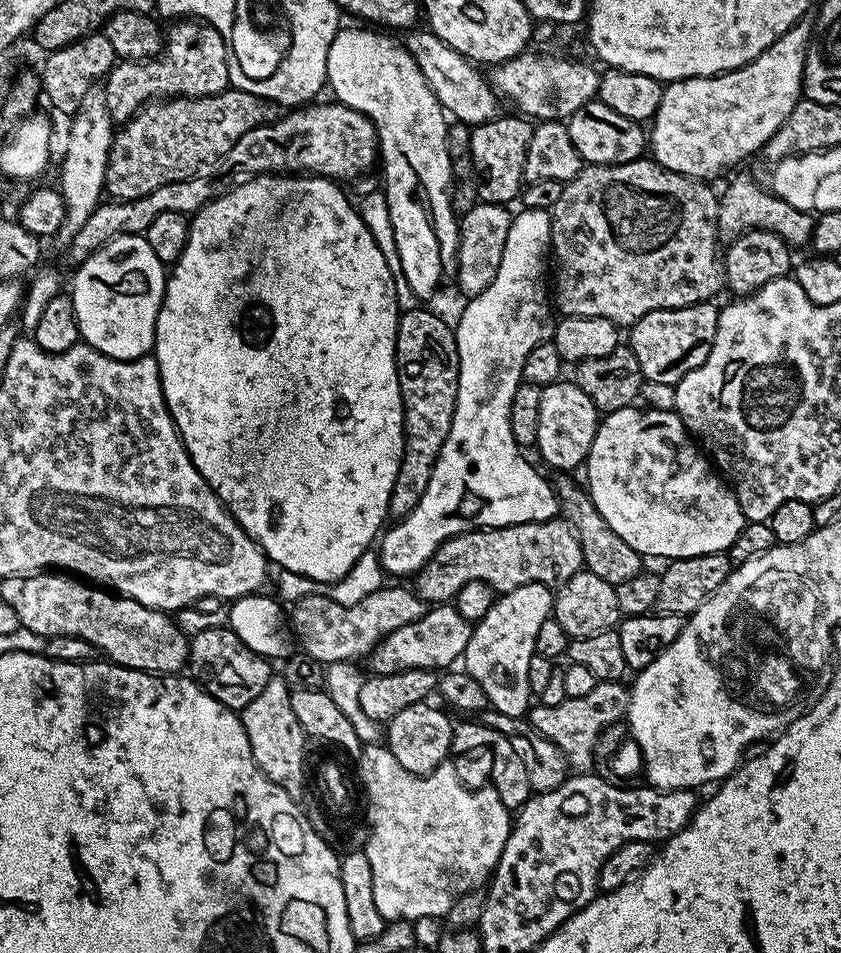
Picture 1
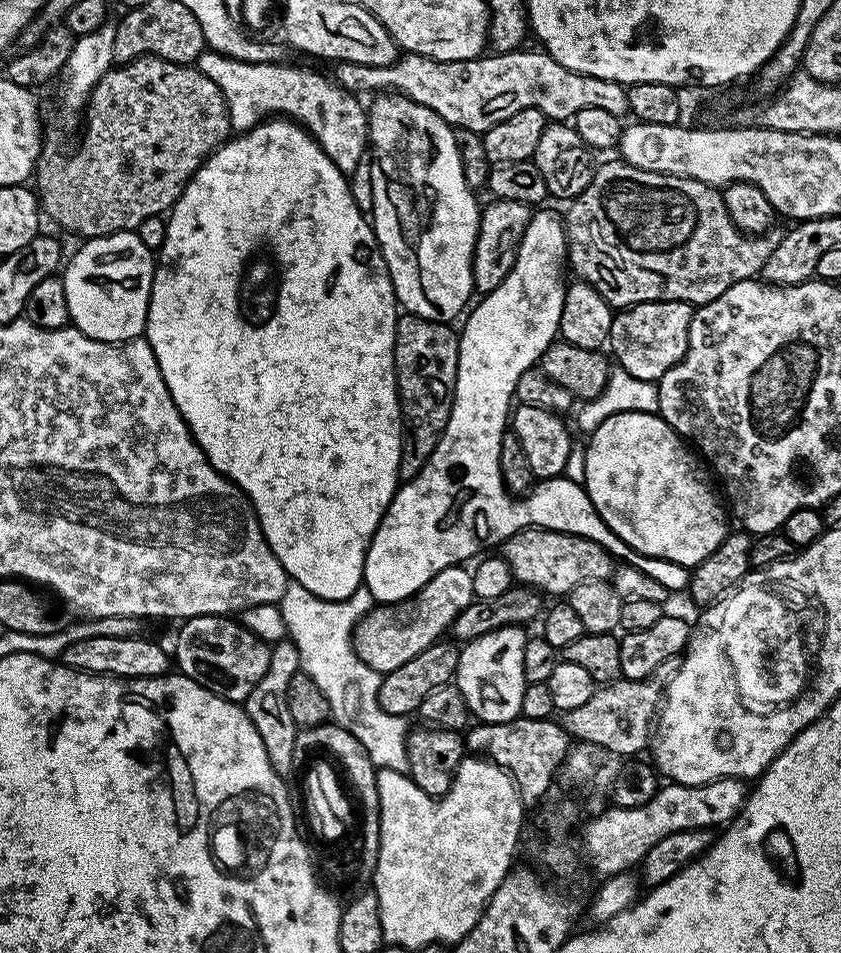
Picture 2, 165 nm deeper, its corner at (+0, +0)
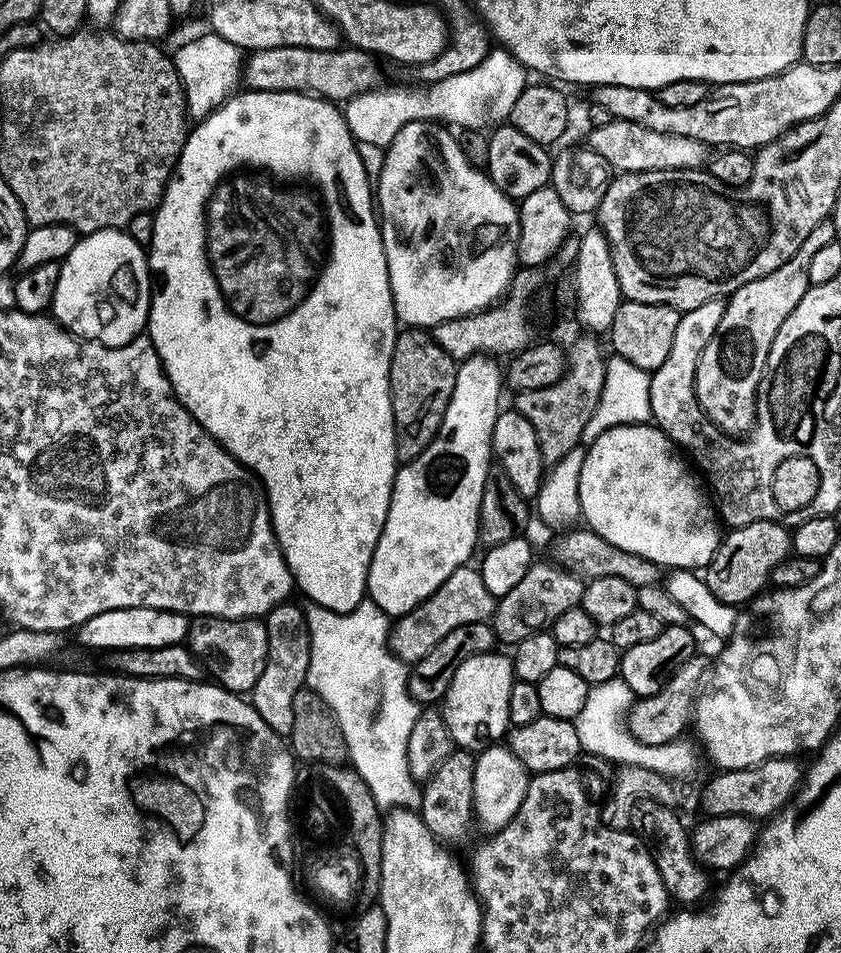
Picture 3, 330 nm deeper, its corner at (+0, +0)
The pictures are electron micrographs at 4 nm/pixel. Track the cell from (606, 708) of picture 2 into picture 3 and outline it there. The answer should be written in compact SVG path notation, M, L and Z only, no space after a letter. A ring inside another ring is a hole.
M703 654L691 656L678 671L653 696L639 697L633 703L632 709L626 714L628 729L638 742L646 746L662 746L671 740L679 740L685 735L684 727L689 727L694 716L694 705L702 685L710 672L710 660Z

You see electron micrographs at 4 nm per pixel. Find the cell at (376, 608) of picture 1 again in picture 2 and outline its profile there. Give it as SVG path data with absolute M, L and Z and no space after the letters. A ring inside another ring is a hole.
M464 566L447 568L434 574L422 590L405 600L397 604L377 603L357 622L356 629L352 631L352 645L358 658L362 658L370 670L381 674L398 670L398 666L410 662L410 658L418 658L422 650L441 639L451 629L454 618L458 618L458 614L462 614L462 610L466 610L466 606L475 599L471 571Z

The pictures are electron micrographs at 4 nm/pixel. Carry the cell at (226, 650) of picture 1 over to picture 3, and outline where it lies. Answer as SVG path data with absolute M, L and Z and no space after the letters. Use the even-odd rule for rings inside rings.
M221 616L195 617L188 625L186 644L205 673L227 692L251 693L258 678L262 678L262 670L268 661L268 635L264 620L260 618L227 620Z

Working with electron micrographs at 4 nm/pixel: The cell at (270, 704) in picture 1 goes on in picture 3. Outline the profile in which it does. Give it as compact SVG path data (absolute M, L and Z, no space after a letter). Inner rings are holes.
M285 602L274 606L264 620L268 635L268 661L262 670L262 678L250 693L254 711L281 738L291 737L294 730L294 694L305 687L310 666L310 630L304 617L303 607L298 603Z

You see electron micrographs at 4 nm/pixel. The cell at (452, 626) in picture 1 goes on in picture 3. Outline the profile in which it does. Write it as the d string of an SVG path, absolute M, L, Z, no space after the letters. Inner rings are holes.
M537 559L530 570L526 570L526 578L522 578L522 582L518 582L518 586L510 590L510 594L497 599L496 611L493 612L490 623L501 645L514 646L522 642L522 638L530 638L530 634L551 629L558 614L580 607L585 581L559 564L545 560Z

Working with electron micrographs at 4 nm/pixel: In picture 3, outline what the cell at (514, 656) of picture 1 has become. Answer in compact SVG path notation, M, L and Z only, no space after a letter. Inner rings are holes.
M500 650L474 654L474 658L466 658L466 662L454 670L454 678L442 701L442 711L450 738L457 749L479 754L505 739L510 728L508 715L513 679L511 659L505 653L503 656Z

